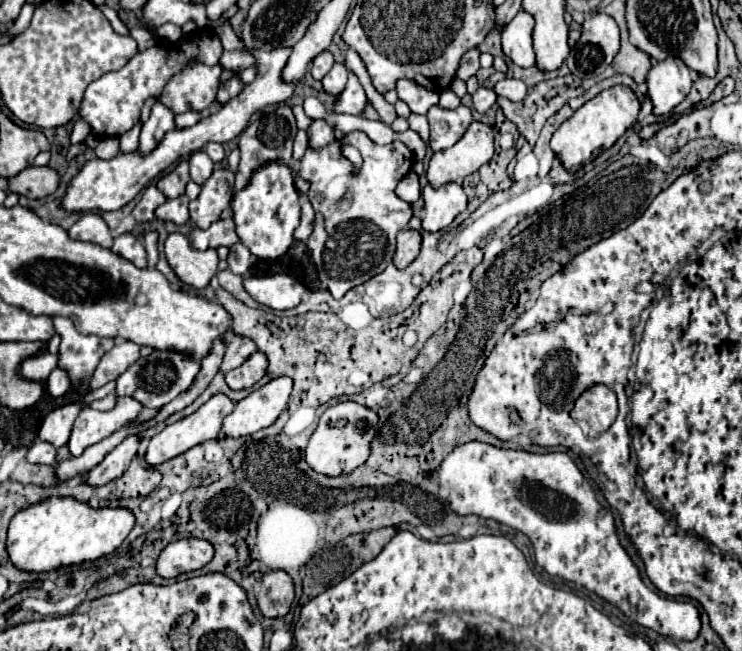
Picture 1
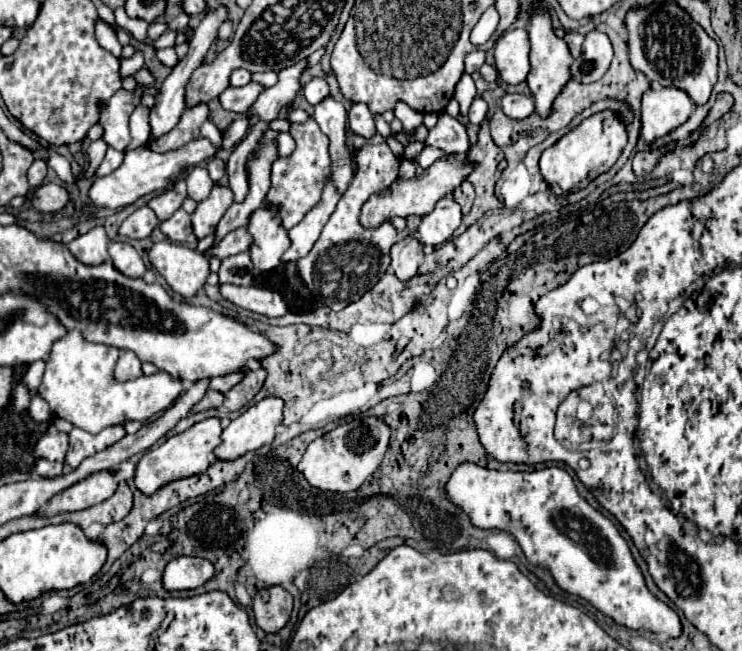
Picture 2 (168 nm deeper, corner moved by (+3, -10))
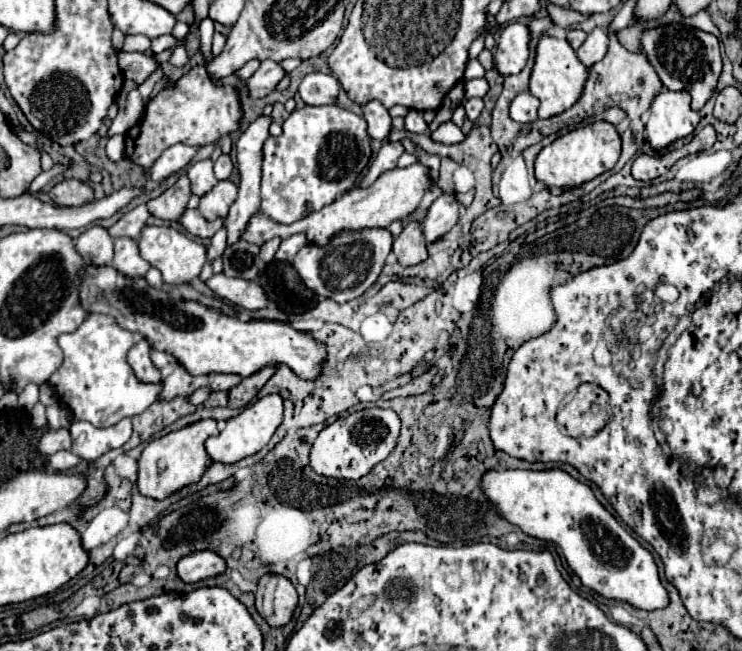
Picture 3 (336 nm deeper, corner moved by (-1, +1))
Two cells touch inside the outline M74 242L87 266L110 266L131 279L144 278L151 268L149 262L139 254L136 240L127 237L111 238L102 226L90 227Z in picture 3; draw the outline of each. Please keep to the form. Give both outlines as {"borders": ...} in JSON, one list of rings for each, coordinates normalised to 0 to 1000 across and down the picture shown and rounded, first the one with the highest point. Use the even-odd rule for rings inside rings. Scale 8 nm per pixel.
{"borders":[[[[125,347],[100,369],[101,379],[119,407],[150,409],[154,393],[154,366],[137,347]]],[[[171,364],[154,366],[152,413],[168,425],[194,427],[204,407],[187,390],[185,370]]]]}

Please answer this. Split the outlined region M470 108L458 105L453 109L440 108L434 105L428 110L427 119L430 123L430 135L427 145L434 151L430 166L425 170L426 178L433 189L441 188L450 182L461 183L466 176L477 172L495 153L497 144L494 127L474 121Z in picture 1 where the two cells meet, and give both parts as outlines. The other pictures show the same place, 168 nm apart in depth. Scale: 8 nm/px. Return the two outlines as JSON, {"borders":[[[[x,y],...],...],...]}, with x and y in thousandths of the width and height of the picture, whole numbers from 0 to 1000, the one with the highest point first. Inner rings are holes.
{"borders":[[[[617,161],[611,167],[582,163],[575,174],[580,189],[580,215],[575,223],[585,233],[612,224],[639,186],[633,169],[625,161]]],[[[637,186],[625,209],[623,209],[612,224],[592,230],[592,233],[585,233],[578,247],[580,255],[573,261],[578,284],[582,286],[584,290],[590,290],[606,280],[621,281],[628,270],[643,264],[651,252],[662,246],[667,235],[668,221],[670,212],[666,195],[654,189],[651,190],[647,186]]]]}

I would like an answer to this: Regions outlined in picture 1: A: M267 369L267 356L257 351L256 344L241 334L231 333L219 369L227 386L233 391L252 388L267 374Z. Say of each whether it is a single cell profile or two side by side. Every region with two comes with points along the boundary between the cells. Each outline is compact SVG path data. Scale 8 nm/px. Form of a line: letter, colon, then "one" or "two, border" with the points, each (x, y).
A: two, border (257, 351), (241, 365), (230, 369), (224, 374)

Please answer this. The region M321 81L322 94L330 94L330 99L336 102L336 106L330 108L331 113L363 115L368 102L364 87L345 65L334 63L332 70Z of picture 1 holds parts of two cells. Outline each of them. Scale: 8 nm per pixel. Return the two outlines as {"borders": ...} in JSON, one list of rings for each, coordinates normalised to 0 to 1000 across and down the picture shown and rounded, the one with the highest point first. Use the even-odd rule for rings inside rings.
{"borders":[[[[450,97],[450,103],[437,121],[433,123],[437,147],[445,144],[446,151],[457,149],[457,144],[461,144],[466,135],[469,123],[470,108],[466,106],[465,100],[458,97]]],[[[476,111],[469,114],[464,141],[451,149],[449,157],[453,157],[453,163],[450,166],[446,163],[446,174],[489,177],[496,154],[491,134]]]]}

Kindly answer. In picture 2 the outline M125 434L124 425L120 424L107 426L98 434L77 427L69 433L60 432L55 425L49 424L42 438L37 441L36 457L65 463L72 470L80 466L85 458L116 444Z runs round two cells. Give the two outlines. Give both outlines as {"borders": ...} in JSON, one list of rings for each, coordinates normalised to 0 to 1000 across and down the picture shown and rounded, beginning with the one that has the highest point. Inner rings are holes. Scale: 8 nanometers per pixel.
{"borders":[[[[66,651],[59,667],[57,667],[57,673],[50,677],[47,688],[49,702],[86,711],[92,685],[92,665],[81,664],[74,653]]],[[[162,651],[144,654],[132,667],[123,667],[104,656],[97,657],[92,665],[93,685],[86,704],[88,716],[93,722],[104,719],[115,704],[156,682],[168,667],[167,653]]]]}

